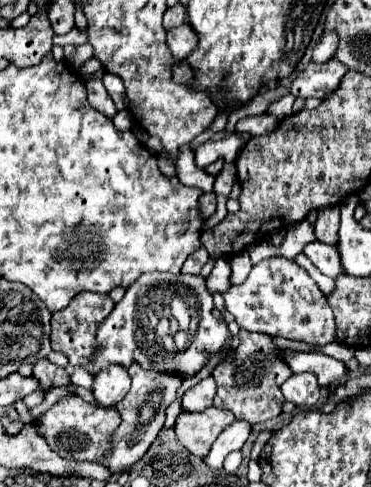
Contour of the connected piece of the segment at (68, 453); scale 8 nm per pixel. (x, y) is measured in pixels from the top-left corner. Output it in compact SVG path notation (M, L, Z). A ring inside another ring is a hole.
M64 396L52 408L48 408L38 420L38 434L44 436L46 444L66 460L90 460L98 454L110 454L110 438L120 424L120 414L114 408L96 408L78 396Z

